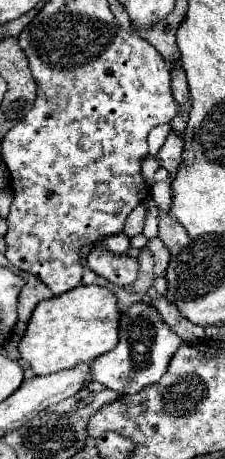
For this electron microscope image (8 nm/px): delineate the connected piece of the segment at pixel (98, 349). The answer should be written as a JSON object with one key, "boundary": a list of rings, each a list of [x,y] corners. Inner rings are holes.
{"boundary":[[[81,284],[61,296],[41,300],[35,306],[19,342],[19,354],[21,360],[35,372],[35,376],[55,374],[81,362],[91,362],[97,356],[113,350],[119,342],[117,326],[117,298],[107,288]]]}

